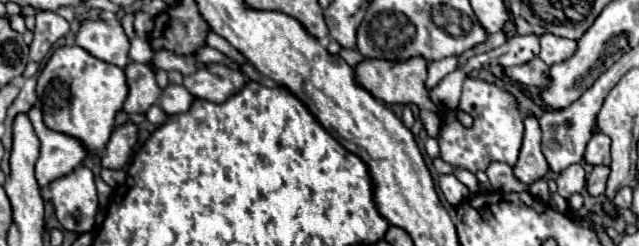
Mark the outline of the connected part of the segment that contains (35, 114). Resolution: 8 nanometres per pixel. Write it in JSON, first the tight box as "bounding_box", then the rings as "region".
{"bounding_box":[28,107,88,189],"region":[[[32,107],[28,111],[28,117],[42,143],[40,157],[36,161],[36,181],[40,189],[46,189],[50,181],[56,181],[58,177],[64,177],[66,173],[74,171],[74,167],[78,167],[88,153],[78,139],[48,129],[42,121],[42,111],[39,107]]]}

